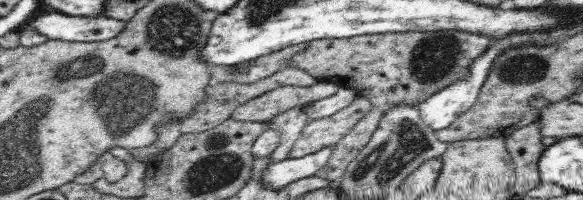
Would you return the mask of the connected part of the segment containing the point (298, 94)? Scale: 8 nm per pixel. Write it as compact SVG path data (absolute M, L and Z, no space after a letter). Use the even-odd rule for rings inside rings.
M317 81L313 86L306 87L280 86L241 104L234 110L232 118L243 122L271 121L277 114L283 114L295 106L327 98L335 94L339 87L340 85L327 81Z

